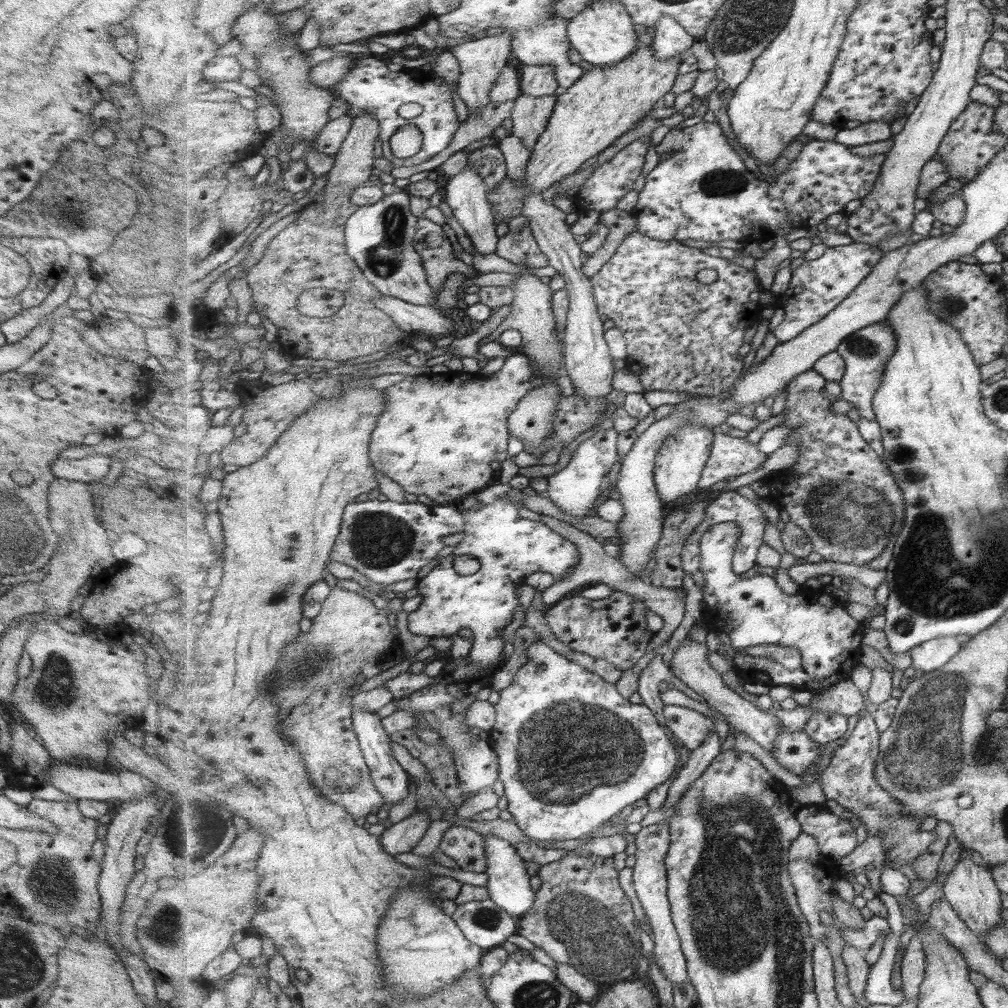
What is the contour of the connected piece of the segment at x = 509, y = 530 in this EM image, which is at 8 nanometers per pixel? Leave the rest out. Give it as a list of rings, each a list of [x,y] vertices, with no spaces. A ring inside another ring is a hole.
[[[509,499],[496,500],[474,512],[469,509],[461,510],[466,520],[465,531],[461,534],[462,541],[455,544],[453,553],[441,558],[440,563],[418,581],[417,589],[423,599],[416,610],[407,614],[406,628],[413,634],[430,638],[455,636],[461,628],[469,628],[474,635],[470,657],[472,663],[479,665],[483,670],[497,667],[494,662],[501,656],[506,644],[497,630],[513,622],[513,612],[520,605],[517,588],[525,584],[525,578],[533,572],[549,572],[555,580],[560,580],[565,572],[569,572],[571,566],[578,564],[582,554],[573,541],[554,532],[547,524],[521,518],[517,506]],[[464,554],[480,560],[481,568],[475,574],[463,576],[454,567],[454,560]]]

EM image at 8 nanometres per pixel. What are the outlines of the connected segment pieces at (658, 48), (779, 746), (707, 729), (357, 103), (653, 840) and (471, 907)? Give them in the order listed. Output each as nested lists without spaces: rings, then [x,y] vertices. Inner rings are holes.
[[[664,16],[655,28],[652,46],[661,61],[688,54],[694,45],[696,37],[673,16]]]
[[[784,729],[776,740],[773,756],[775,756],[777,762],[788,772],[802,776],[802,774],[821,756],[821,745],[823,744],[815,742],[804,730],[791,732],[788,729]]]
[[[666,705],[666,726],[672,734],[691,750],[701,746],[709,733],[715,731],[713,720],[707,715],[681,705]]]
[[[442,52],[437,59],[437,64],[432,75],[426,75],[420,69],[403,69],[398,72],[392,72],[387,69],[387,62],[377,60],[371,55],[355,58],[355,65],[351,68],[351,72],[343,77],[339,84],[334,86],[335,94],[349,103],[347,114],[355,118],[365,113],[371,113],[377,117],[380,122],[380,138],[383,142],[383,156],[387,158],[393,166],[411,166],[426,163],[434,158],[439,152],[445,151],[450,146],[450,142],[454,139],[455,133],[460,126],[457,112],[455,112],[455,102],[453,102],[452,82],[458,84],[462,75],[459,60],[451,54],[451,52]],[[433,75],[440,76],[444,81],[437,84]],[[409,102],[417,102],[422,106],[422,113],[412,119],[401,118],[397,114],[397,108],[401,108],[403,104]],[[405,125],[415,125],[424,134],[424,143],[422,149],[411,158],[399,158],[393,154],[390,148],[389,139]]]
[[[668,822],[641,828],[635,835],[634,844],[636,845],[634,853],[636,864],[632,868],[634,889],[653,930],[654,959],[675,985],[684,983],[689,981],[688,961],[683,953],[682,941],[673,921],[668,898],[668,870],[664,859],[671,844],[671,831]]]
[[[491,898],[459,906],[452,918],[465,937],[484,951],[501,947],[509,936],[518,934],[518,918],[503,911]]]

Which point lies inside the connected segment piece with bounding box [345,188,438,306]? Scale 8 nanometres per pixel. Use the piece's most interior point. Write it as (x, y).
(380, 238)

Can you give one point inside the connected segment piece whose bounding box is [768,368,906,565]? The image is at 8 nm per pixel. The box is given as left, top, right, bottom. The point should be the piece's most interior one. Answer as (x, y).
(848, 502)

